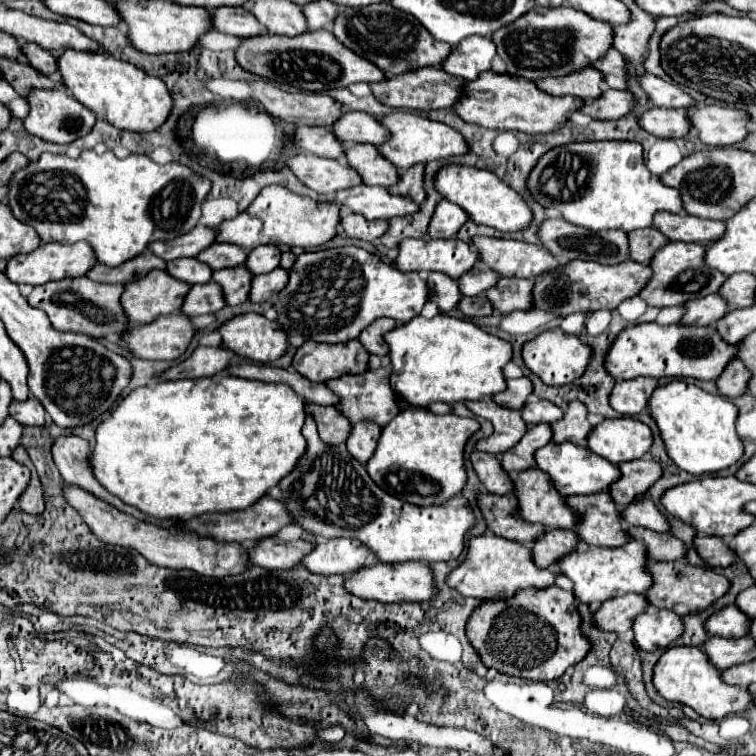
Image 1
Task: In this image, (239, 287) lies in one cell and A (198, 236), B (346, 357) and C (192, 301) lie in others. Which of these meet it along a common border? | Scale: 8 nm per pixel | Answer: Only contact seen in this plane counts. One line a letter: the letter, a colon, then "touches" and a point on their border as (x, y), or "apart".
A: apart
B: apart
C: touches (220, 289)

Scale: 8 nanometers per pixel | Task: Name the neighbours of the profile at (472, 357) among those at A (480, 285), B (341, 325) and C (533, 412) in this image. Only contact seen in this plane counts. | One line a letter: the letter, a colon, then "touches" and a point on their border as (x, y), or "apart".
A: apart
B: touches (408, 320)
C: apart

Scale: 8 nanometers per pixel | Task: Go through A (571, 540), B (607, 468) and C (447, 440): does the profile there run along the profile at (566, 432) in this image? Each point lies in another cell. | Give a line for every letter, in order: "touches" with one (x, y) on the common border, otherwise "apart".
A: apart
B: touches (569, 442)
C: apart

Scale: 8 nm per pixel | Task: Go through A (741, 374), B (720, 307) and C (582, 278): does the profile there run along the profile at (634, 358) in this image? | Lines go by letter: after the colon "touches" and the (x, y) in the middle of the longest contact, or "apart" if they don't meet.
A: touches (724, 368)
B: touches (694, 325)
C: apart

